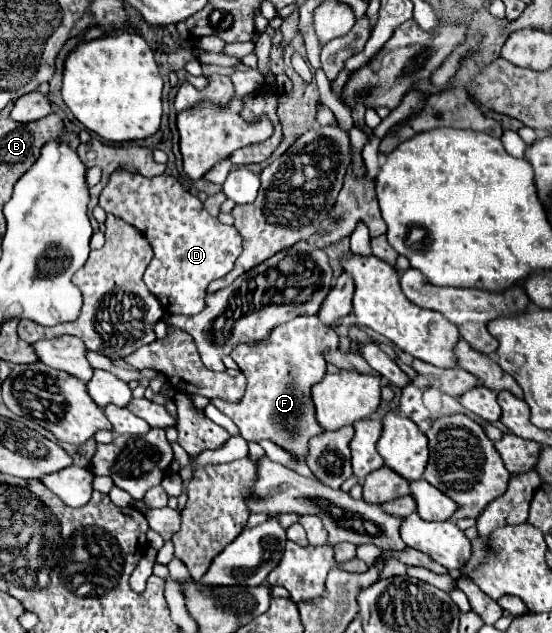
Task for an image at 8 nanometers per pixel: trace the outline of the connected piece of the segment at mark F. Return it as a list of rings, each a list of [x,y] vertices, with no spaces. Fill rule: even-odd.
[[[300,316],[278,326],[262,344],[240,344],[230,352],[230,356],[246,376],[246,394],[236,404],[228,404],[220,398],[212,398],[210,404],[234,420],[246,442],[272,440],[294,458],[306,460],[308,440],[324,432],[316,420],[310,396],[310,388],[326,376],[326,362],[322,356],[324,348],[338,348],[338,334],[316,316]]]

